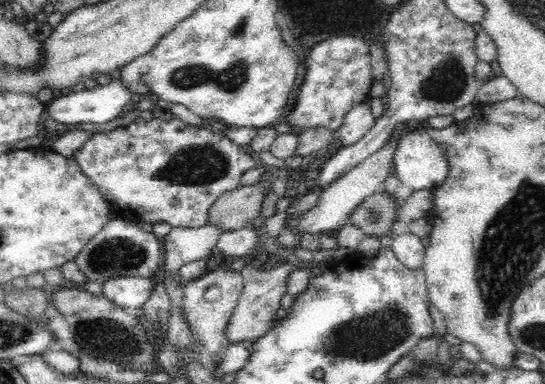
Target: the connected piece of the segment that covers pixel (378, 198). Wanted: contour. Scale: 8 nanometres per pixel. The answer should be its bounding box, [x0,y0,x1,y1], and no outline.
[348,190,400,246]

